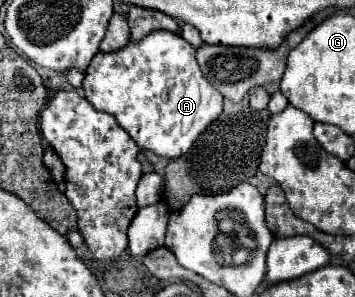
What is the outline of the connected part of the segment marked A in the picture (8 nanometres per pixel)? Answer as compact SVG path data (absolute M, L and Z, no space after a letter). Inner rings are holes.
M153 31L139 43L129 43L127 47L113 53L99 51L85 71L83 91L85 99L95 109L111 113L141 149L147 149L165 159L185 155L193 147L197 137L223 111L223 95L215 91L215 87L203 77L195 59L195 49L183 37L169 31Z

